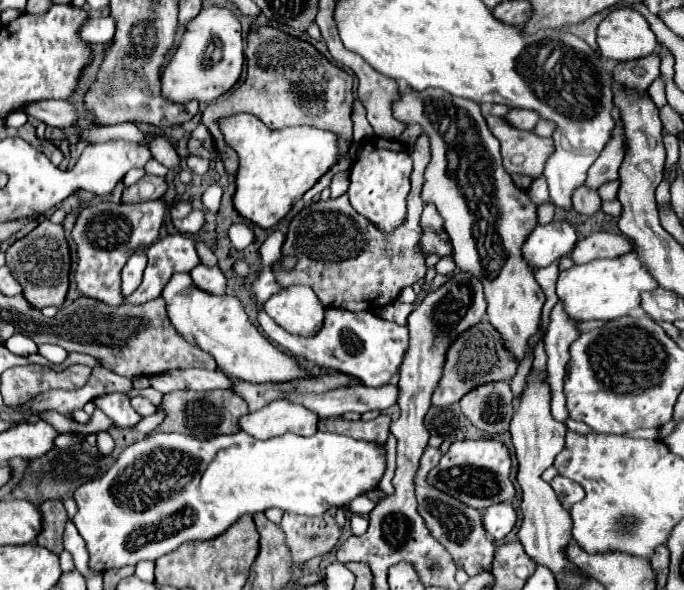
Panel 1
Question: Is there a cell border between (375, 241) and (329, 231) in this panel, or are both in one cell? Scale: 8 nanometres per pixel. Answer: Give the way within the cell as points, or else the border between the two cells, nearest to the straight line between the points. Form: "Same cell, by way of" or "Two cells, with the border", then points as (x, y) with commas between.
Same cell, by way of (349, 246)

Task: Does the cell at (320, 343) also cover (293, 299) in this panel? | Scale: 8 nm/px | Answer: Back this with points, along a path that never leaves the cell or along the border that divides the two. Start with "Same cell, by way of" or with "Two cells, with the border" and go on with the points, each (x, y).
Two cells, with the border (263, 310), (288, 333), (302, 337), (313, 337), (313, 334), (316, 334), (317, 330), (320, 330), (324, 324), (325, 308)

